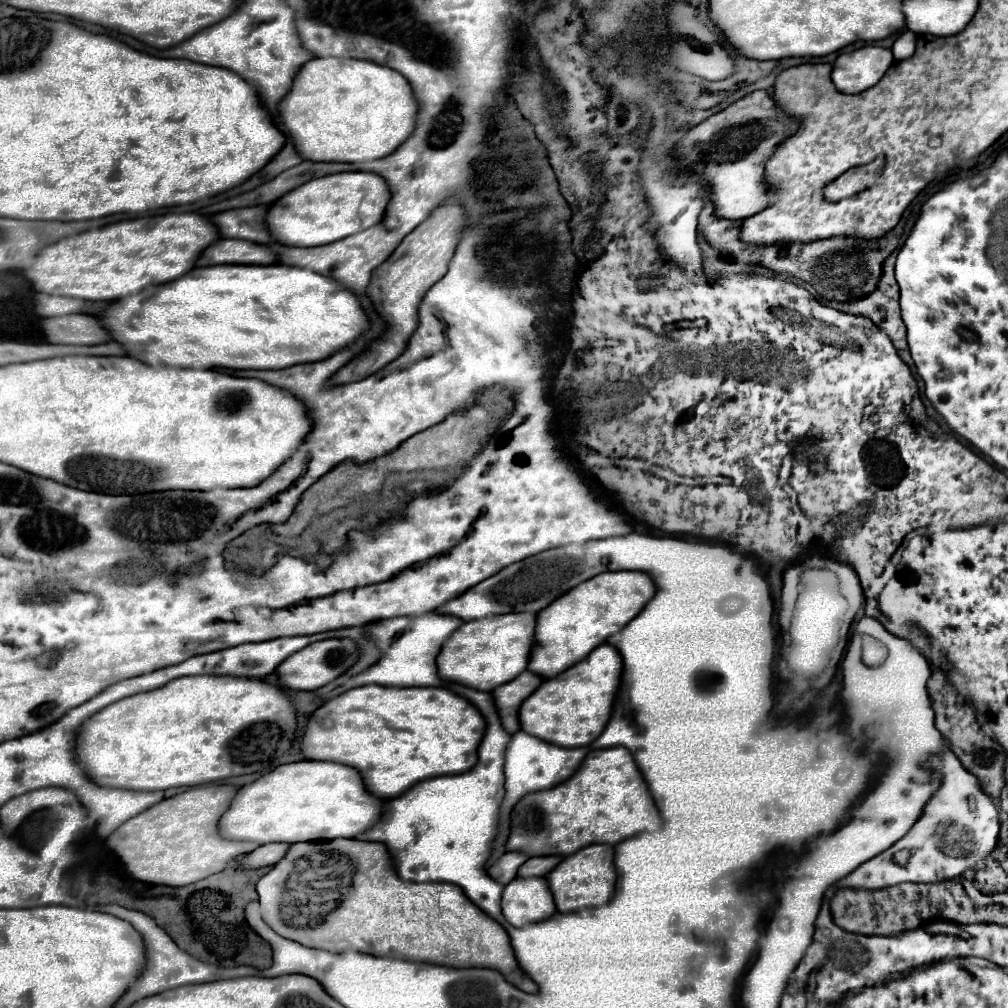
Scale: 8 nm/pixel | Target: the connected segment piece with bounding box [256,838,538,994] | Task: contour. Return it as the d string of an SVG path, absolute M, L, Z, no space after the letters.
M352 838L292 844L286 856L258 880L256 892L264 922L276 934L300 942L302 946L330 952L346 952L352 948L374 956L418 960L452 968L494 968L524 992L534 994L538 988L534 980L520 970L504 928L480 912L480 908L464 896L460 886L448 882L404 882L398 878L390 854L386 848L380 848L380 842L360 844L360 840Z

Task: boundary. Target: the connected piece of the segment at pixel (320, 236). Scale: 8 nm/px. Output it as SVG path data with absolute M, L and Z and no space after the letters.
M340 172L314 178L284 196L266 212L270 236L284 246L324 246L380 222L390 198L384 178L372 172Z

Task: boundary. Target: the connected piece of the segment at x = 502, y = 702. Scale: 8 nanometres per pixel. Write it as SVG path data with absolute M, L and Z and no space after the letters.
M524 670L520 676L516 676L516 680L510 680L508 684L502 684L492 692L496 712L508 734L514 734L516 730L520 730L518 708L540 684L542 684L540 676Z

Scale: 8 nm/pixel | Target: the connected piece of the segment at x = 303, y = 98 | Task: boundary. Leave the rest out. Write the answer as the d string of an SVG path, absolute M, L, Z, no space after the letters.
M312 58L278 104L296 152L312 162L366 162L392 154L414 130L418 102L406 78L376 62Z

